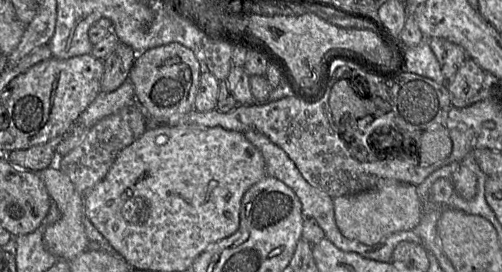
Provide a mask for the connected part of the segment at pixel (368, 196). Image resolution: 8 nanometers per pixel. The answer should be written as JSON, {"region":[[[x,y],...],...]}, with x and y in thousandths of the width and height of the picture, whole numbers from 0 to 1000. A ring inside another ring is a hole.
{"region":[[[771,669],[703,717],[663,728],[665,798],[679,860],[727,901],[747,901],[771,868],[823,846],[837,816],[841,765],[827,680]]]}

